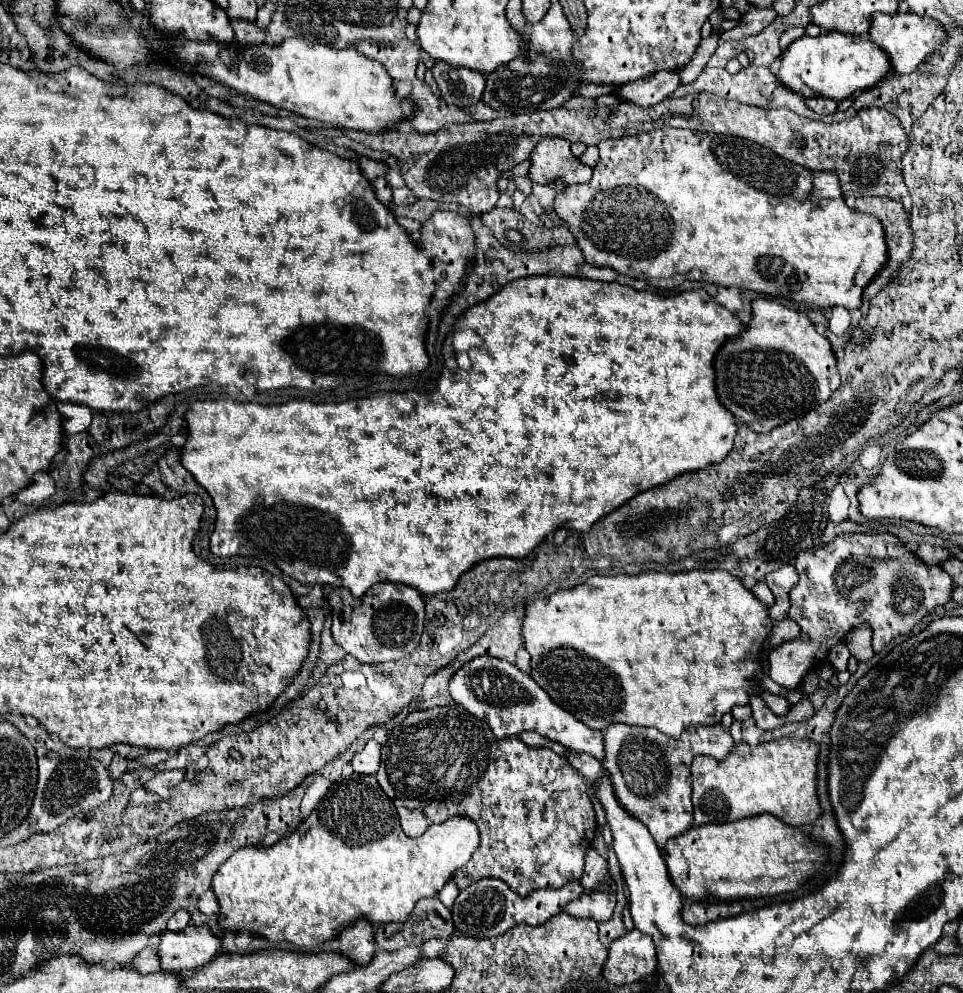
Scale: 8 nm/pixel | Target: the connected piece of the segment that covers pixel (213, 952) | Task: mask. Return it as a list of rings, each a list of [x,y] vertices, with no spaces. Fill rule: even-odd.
[[[187,926],[181,932],[165,932],[157,952],[163,970],[193,970],[205,966],[221,952],[221,938],[209,926]]]

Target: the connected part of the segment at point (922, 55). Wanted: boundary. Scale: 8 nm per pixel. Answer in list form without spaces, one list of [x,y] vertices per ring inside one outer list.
[[[897,12],[897,14],[875,14],[869,26],[869,40],[889,56],[893,74],[911,74],[945,40],[945,34],[941,26],[929,16]]]

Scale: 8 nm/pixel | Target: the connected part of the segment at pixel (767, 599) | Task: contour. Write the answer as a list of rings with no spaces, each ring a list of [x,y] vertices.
[[[757,582],[757,584],[751,588],[751,592],[753,592],[753,594],[755,594],[755,598],[759,598],[763,604],[773,606],[775,598],[773,598],[773,592],[767,588],[767,584],[765,584],[765,582]]]

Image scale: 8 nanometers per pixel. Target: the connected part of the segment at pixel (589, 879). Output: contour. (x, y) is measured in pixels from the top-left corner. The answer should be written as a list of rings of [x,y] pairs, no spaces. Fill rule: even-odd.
[[[589,850],[585,856],[585,868],[583,868],[581,884],[587,890],[591,890],[591,888],[595,888],[597,882],[603,882],[603,880],[611,880],[607,860],[603,856],[599,856],[595,850]]]

